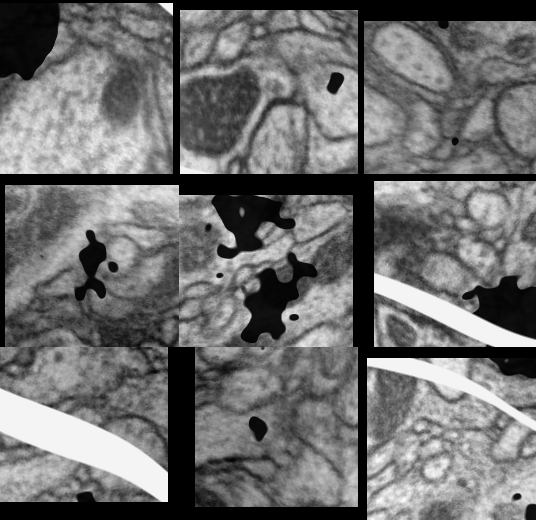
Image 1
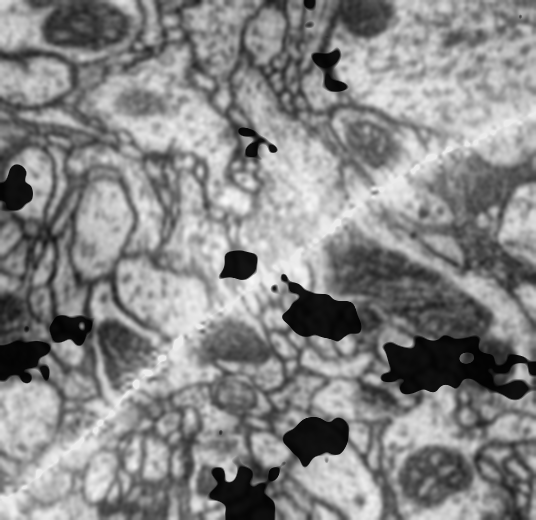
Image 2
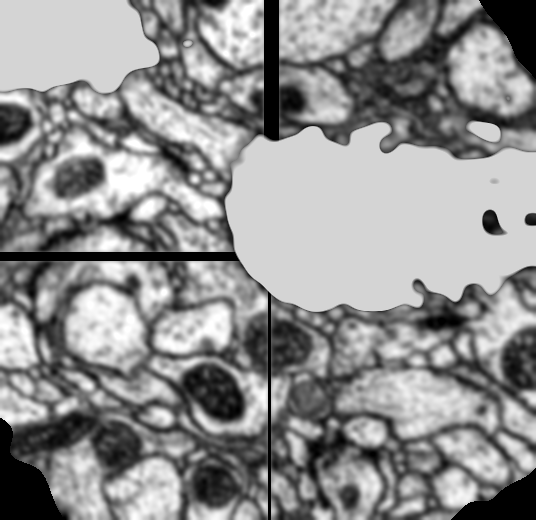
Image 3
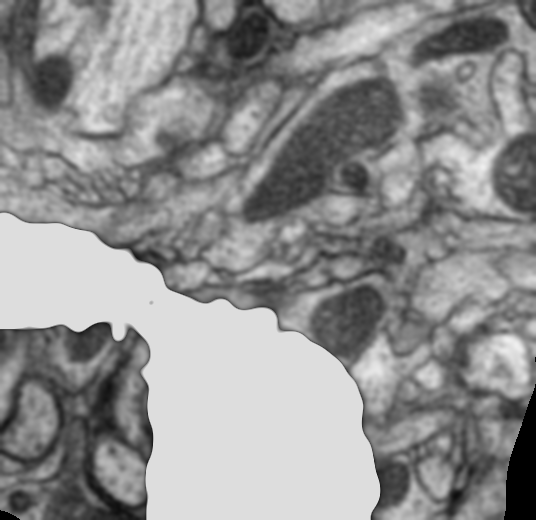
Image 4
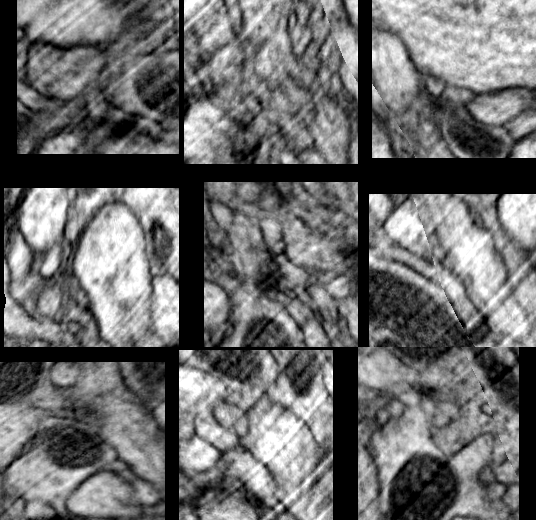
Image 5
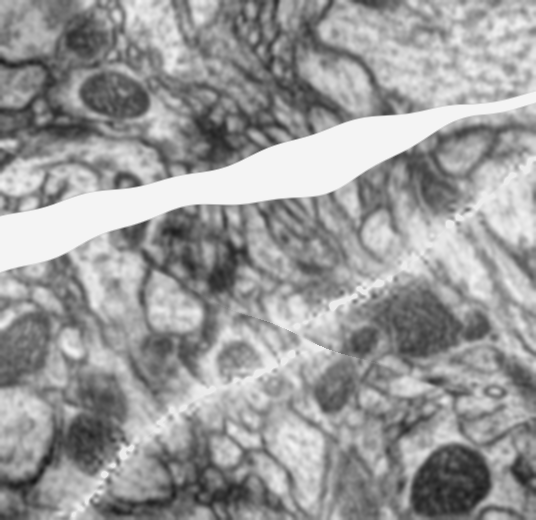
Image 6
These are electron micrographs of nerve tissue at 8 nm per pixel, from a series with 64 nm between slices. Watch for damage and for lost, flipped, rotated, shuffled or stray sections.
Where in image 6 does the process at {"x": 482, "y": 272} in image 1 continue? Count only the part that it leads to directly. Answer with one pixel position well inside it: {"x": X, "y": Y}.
{"x": 185, "y": 473}

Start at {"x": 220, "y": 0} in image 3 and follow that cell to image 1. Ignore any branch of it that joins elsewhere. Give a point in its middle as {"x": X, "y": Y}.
{"x": 64, "y": 154}

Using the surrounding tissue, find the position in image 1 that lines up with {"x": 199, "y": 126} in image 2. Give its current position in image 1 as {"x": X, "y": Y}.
{"x": 59, "y": 370}

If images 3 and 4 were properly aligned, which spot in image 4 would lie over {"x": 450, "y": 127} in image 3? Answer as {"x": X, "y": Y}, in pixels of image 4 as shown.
{"x": 304, "y": 59}

